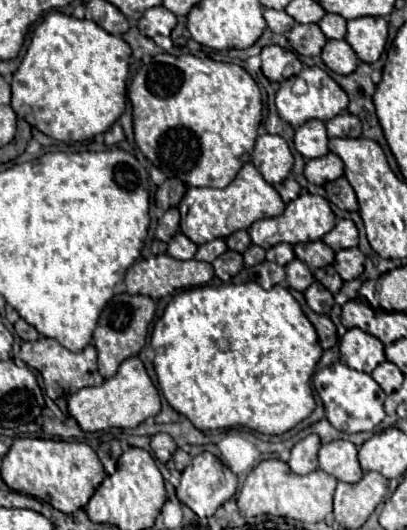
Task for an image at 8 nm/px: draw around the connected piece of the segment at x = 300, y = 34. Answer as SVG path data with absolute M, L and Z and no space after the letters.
M310 23L310 25L296 25L290 33L288 33L288 41L292 45L292 49L300 55L310 55L316 57L320 55L322 47L326 45L326 37L320 31L318 25Z

